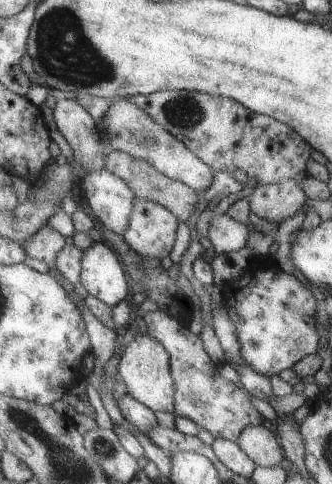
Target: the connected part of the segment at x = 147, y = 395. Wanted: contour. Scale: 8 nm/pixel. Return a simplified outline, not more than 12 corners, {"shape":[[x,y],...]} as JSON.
{"shape":[[148,332],[125,349],[118,376],[156,413],[175,414],[167,347]]}

